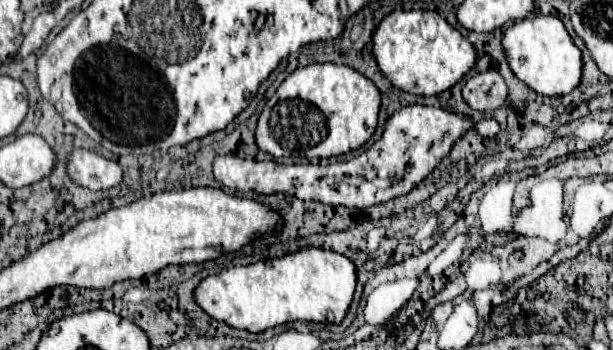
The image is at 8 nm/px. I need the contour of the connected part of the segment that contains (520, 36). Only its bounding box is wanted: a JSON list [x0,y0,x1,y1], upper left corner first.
[502,16,582,96]

